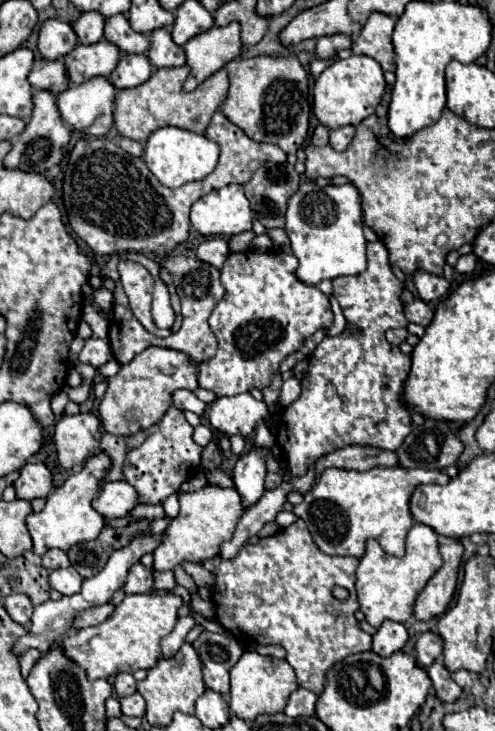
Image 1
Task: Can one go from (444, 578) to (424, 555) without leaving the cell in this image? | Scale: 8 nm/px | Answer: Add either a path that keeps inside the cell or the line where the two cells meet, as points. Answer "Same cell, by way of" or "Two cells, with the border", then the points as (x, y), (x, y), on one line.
Two cells, with the border (413, 618), (414, 602), (418, 594), (424, 589), (430, 578), (442, 567), (443, 558), (439, 551), (441, 542)

